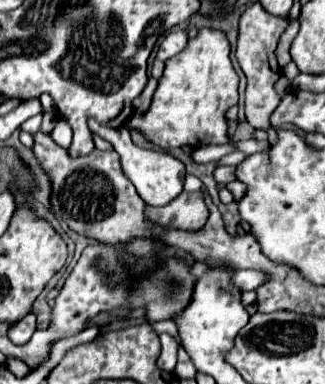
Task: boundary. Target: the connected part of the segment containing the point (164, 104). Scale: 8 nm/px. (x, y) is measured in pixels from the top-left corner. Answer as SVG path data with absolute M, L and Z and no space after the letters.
M204 27L198 31L196 37L188 39L188 45L182 53L166 61L164 75L158 81L158 89L154 93L150 109L142 115L144 119L138 119L138 113L126 121L128 129L140 129L148 141L152 141L158 147L164 149L174 149L182 145L190 147L202 147L202 145L212 145L212 143L228 143L226 135L226 109L238 103L238 75L232 67L230 61L230 43L224 31Z

